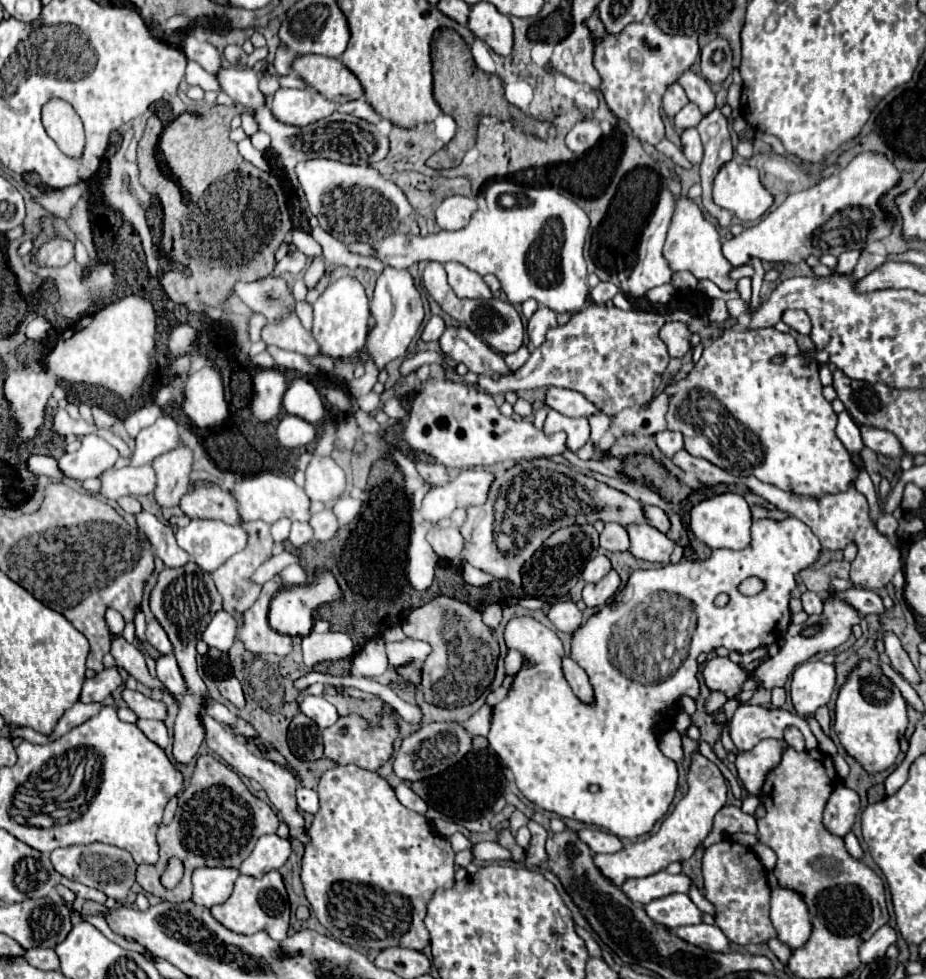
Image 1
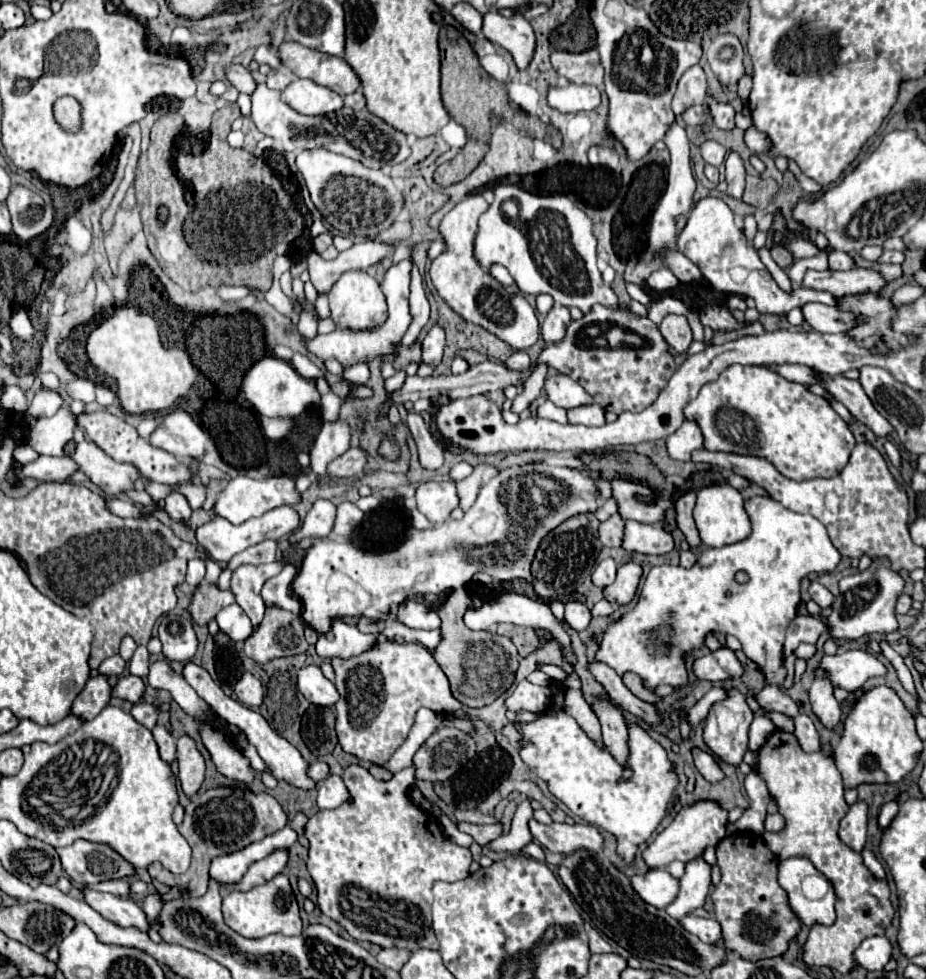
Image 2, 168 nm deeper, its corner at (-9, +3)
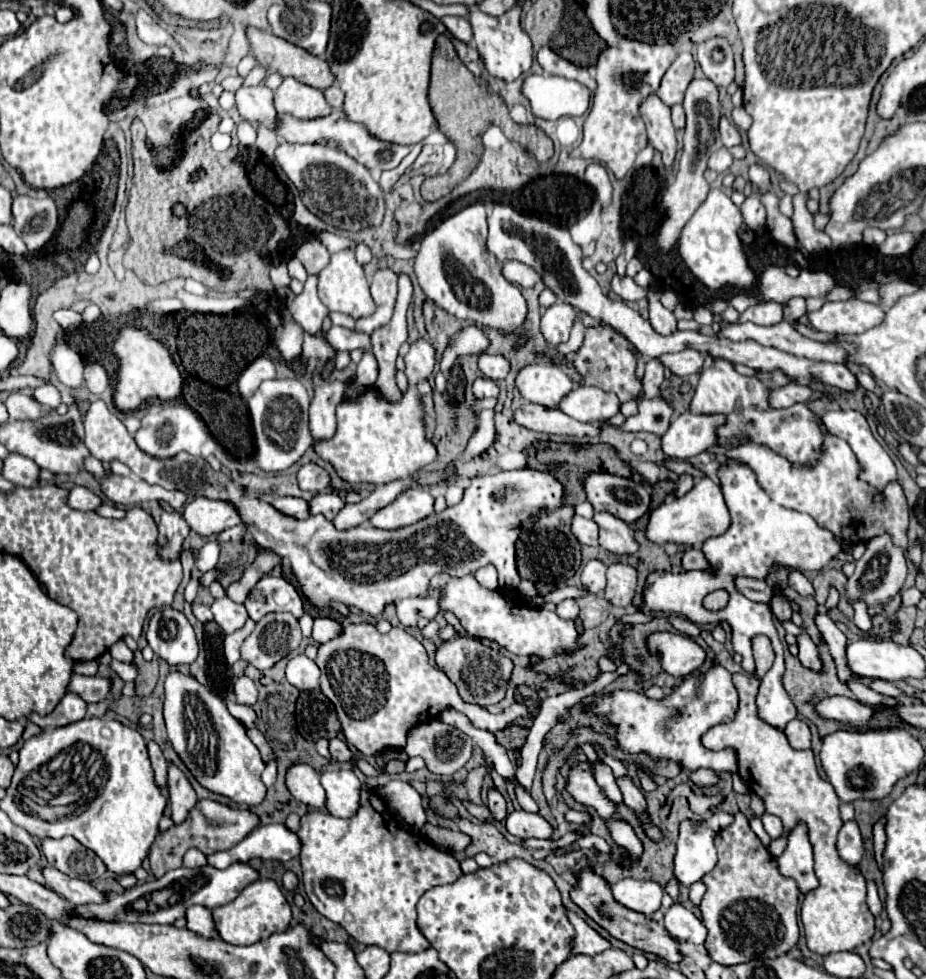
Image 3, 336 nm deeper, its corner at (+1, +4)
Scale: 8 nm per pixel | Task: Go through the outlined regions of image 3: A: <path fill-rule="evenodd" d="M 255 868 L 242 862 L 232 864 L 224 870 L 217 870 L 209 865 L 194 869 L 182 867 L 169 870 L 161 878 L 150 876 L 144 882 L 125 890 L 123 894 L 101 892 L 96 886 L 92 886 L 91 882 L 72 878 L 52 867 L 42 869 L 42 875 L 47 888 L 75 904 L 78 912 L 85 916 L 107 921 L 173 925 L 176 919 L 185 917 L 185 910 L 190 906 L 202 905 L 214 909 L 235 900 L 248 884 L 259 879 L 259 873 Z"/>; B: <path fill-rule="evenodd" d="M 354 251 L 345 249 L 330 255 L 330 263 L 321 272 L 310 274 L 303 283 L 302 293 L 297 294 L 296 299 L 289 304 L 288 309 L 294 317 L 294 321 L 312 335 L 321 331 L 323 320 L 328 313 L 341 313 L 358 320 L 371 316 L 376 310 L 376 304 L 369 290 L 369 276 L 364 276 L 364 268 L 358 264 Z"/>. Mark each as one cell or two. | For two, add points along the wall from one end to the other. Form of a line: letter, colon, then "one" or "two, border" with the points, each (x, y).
A: two, border (107, 893), (107, 900), (103, 904), (80, 904), (77, 907)
B: two, border (319, 273), (316, 284), (317, 296), (330, 311)

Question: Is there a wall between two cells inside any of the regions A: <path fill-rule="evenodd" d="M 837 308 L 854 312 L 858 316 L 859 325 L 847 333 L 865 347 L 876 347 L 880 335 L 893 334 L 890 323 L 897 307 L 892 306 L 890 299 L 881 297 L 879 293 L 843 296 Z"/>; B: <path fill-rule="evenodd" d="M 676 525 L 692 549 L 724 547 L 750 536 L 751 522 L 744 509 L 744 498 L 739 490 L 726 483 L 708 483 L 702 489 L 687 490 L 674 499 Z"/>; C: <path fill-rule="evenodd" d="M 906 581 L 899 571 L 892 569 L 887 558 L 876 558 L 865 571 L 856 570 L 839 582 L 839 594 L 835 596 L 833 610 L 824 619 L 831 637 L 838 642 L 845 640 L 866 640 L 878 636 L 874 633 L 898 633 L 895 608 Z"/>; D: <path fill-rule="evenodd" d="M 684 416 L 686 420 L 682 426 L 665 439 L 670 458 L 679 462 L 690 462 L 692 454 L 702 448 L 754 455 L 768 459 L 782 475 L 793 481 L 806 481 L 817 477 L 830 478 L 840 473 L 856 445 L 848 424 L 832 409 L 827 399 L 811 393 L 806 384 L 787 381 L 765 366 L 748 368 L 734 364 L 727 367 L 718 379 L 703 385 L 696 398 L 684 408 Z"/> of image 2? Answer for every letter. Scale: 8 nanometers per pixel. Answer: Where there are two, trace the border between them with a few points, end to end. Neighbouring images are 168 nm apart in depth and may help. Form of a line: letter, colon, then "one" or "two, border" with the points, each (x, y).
A: one
B: two, border (697, 489), (692, 509), (692, 518), (702, 546)
C: one
D: two, border (686, 420), (693, 420), (697, 424), (703, 435), (704, 447)

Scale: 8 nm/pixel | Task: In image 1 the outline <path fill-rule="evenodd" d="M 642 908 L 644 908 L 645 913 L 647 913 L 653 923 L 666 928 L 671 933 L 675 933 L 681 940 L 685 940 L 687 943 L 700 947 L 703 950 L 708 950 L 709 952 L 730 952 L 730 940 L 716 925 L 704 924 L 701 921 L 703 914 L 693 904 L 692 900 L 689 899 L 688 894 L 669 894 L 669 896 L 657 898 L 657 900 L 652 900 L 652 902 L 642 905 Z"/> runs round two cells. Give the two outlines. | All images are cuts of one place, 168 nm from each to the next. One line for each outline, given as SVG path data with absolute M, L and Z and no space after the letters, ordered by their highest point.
M675 893L642 905L653 923L675 933L681 926L701 924L703 914L688 894Z
M701 924L681 926L675 930L675 934L693 946L715 953L730 952L730 940L716 925Z

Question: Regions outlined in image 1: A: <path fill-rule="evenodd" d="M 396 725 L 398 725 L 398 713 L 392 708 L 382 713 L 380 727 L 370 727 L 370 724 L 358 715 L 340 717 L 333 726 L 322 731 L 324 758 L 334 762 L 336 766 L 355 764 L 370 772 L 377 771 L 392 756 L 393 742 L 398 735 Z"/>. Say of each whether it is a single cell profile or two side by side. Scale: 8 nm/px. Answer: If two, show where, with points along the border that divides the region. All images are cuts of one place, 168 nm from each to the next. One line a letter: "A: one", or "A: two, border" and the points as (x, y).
A: one

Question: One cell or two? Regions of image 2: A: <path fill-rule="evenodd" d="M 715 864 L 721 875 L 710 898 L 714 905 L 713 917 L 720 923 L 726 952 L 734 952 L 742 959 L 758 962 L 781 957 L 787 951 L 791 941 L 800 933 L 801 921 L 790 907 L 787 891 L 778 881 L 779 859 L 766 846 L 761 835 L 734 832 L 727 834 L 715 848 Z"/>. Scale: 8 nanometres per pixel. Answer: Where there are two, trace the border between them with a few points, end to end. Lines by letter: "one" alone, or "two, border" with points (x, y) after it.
A: one

